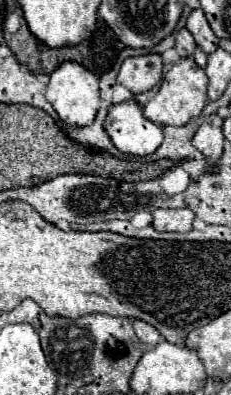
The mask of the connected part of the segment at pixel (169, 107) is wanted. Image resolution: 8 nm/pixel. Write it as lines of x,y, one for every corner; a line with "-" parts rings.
185,57
179,63
175,63
163,77
163,83
157,91
157,95
143,107
143,113
147,119
151,119
157,125
187,125
199,113
203,111
207,99
207,75
205,69
201,69
193,57

